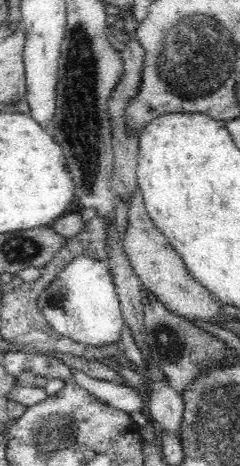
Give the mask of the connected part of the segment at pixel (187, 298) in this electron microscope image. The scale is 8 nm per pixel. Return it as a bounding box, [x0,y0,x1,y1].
[123,187,222,322]

